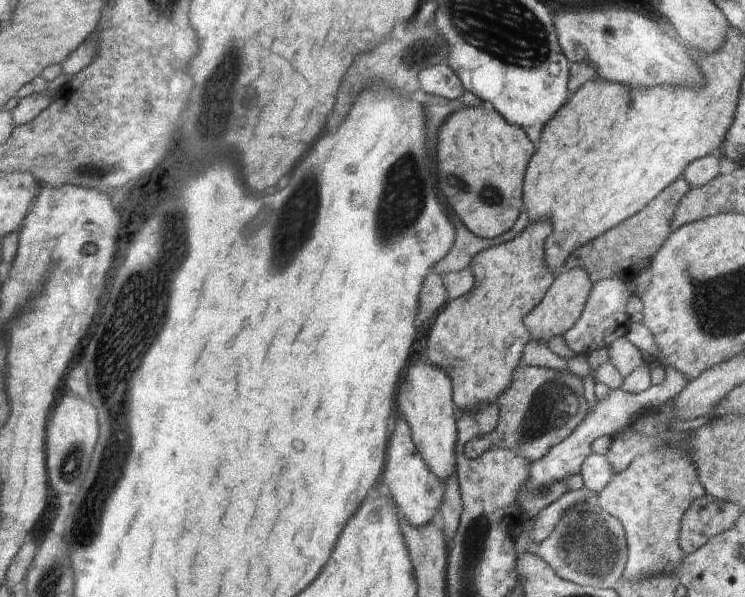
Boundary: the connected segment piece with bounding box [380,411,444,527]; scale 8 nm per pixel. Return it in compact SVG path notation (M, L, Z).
M397 411L392 418L392 431L388 440L385 462L386 468L383 470L380 481L388 486L400 516L414 527L426 526L436 521L438 510L442 506L442 498L444 498L443 484L424 463L418 448L412 441L410 426Z

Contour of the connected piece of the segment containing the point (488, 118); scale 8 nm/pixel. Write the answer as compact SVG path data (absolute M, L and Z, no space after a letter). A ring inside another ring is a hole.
M484 105L482 107L461 108L460 110L453 112L450 116L447 116L444 119L444 122L440 125L437 134L440 134L440 136L437 136L438 150L436 150L436 154L438 154L438 182L440 182L440 190L442 190L442 194L446 196L448 204L450 204L450 194L452 194L452 208L450 208L450 214L453 215L454 218L460 219L460 222L464 224L470 232L473 232L480 238L495 239L497 236L504 234L513 226L518 215L522 210L524 210L523 178L525 177L527 164L536 150L536 146L528 139L525 129L518 125L509 123L494 107Z

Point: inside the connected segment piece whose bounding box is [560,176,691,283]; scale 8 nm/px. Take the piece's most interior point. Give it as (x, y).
(622, 252)

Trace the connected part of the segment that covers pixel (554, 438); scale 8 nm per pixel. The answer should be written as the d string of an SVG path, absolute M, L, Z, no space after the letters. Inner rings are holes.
M520 364L510 386L498 398L498 426L494 434L474 438L466 444L466 456L478 458L482 452L492 448L508 448L520 452L532 463L546 457L549 450L563 442L582 423L589 412L589 405L583 395L583 379L569 372L554 372Z

